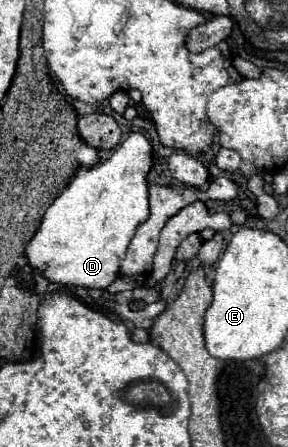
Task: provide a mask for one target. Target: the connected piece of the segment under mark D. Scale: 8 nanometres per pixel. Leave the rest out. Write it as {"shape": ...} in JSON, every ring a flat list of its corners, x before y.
{"shape":[[130,134,106,162,96,164,94,168,80,170,72,182,60,192,60,196,48,206,42,224,34,238,26,246,28,266,38,270,46,280,64,286,82,286,82,288,108,288,118,278,120,258,124,258,126,248,134,236,138,224,148,218,148,180,146,174,152,166,152,146,144,134]]}

